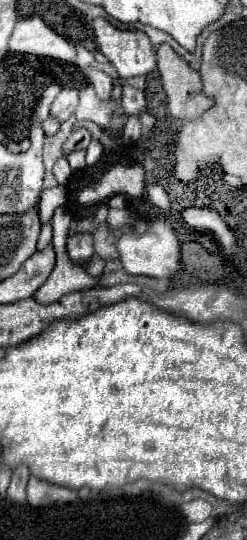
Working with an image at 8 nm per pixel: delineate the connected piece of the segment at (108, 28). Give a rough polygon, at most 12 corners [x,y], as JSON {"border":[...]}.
{"border":[[94,20],[98,48],[120,78],[148,74],[156,52],[140,30]]}

